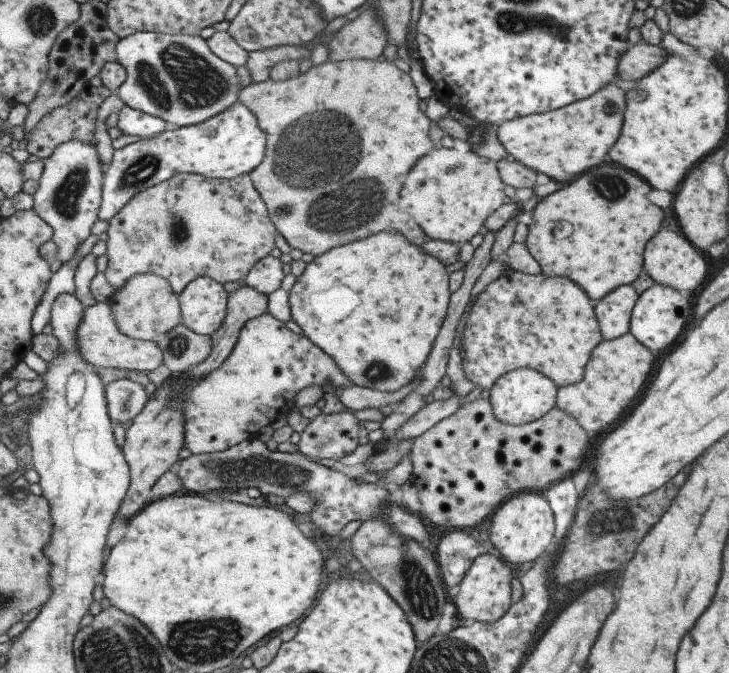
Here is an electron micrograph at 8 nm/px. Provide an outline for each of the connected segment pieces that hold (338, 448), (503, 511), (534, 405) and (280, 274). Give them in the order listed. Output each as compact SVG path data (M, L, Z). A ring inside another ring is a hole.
M351 410L315 416L301 434L299 452L311 460L341 462L359 448L363 424Z
M521 492L505 502L491 514L489 526L489 542L501 554L501 560L507 562L517 572L527 568L527 562L535 562L543 552L547 552L551 538L555 534L555 520L553 514L543 500L543 494L537 492Z
M517 368L499 376L499 380L495 380L495 384L489 390L491 412L499 422L507 426L523 426L533 420L539 420L551 408L555 408L555 398L557 398L555 384L547 376L529 368Z
M267 256L263 258L253 270L251 270L251 276L247 276L247 286L259 290L261 294L275 294L281 290L281 284L283 284L283 278L285 278L285 272L283 272L283 262L275 256Z

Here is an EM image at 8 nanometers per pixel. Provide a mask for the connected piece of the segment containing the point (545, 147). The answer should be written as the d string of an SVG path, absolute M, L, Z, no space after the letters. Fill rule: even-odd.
M605 84L585 100L573 102L553 112L531 114L503 122L497 140L509 158L525 168L545 174L551 182L569 182L573 176L603 162L605 154L619 140L625 112L625 92L617 84Z

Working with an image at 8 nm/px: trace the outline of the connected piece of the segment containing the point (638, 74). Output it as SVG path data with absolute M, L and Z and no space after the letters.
M639 42L635 46L631 46L621 58L619 58L619 66L617 66L617 80L631 80L637 82L641 80L645 74L649 74L651 70L659 68L659 64L663 64L667 52L663 50L663 46L651 46L647 42Z

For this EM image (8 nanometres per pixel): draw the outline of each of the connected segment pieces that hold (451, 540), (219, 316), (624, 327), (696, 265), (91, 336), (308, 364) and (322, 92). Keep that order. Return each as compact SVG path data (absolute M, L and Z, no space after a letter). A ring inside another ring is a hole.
M453 530L437 542L437 550L433 554L443 586L453 588L461 582L471 562L479 556L479 544L469 532Z
M199 278L181 294L183 324L201 336L213 336L227 320L231 294L213 278Z
M619 286L595 304L595 318L599 324L601 338L605 342L629 334L631 310L635 306L635 300L637 294L633 286Z
M661 228L655 238L651 238L645 246L645 264L643 268L647 270L647 276L665 288L673 288L675 292L681 292L685 296L693 294L697 288L701 288L701 280L705 274L705 264L699 258L701 254L695 252L695 248L685 242L681 236L671 232L669 228Z
M95 304L87 308L87 316L83 318L83 326L79 326L77 332L79 352L83 358L87 358L89 364L95 368L119 368L119 370L133 370L133 372L155 372L165 364L165 354L159 342L147 342L137 340L119 330L119 324L115 320L115 310L111 310L109 304Z
M263 314L243 330L229 360L203 380L189 380L189 372L175 372L169 380L185 398L185 448L197 454L219 454L247 440L259 440L261 430L293 408L295 396L309 386L333 384L337 390L355 386L351 378L307 336L291 332L273 314Z
M327 60L319 66L313 66L309 68L305 74L299 74L297 78L293 80L287 80L287 82L275 82L275 80L269 80L269 82L263 82L263 84L249 84L243 88L241 96L239 96L239 102L245 104L257 118L257 124L261 130L267 132L267 154L265 154L265 160L263 164L259 164L259 168L255 168L249 176L253 180L253 186L257 188L257 192L261 194L263 202L267 204L267 210L269 210L269 216L279 232L279 236L293 248L293 250L299 250L301 254L311 254L315 258L319 256L325 256L327 252L331 252L333 248L339 248L339 246L347 246L351 244L353 240L365 240L367 236L373 236L381 230L387 230L391 232L393 228L407 240L411 242L413 246L421 246L427 236L421 232L421 228L413 222L411 214L403 212L397 208L397 200L399 200L399 188L401 188L401 182L405 180L409 168L413 164L419 164L421 156L427 156L427 152L431 152L431 144L435 144L433 140L427 138L427 130L429 130L429 120L421 114L419 108L419 102L417 102L417 96L415 96L415 88L409 80L409 76L401 70L395 68L393 62L385 60Z

